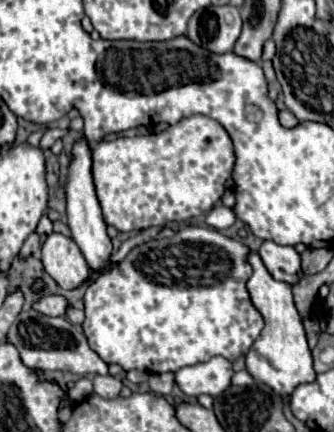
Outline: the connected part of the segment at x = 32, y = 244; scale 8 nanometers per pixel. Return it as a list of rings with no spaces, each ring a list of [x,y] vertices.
[[[30,233],[28,239],[24,241],[22,249],[20,249],[20,255],[22,257],[28,257],[32,251],[38,251],[38,249],[40,249],[40,237],[36,233]]]

